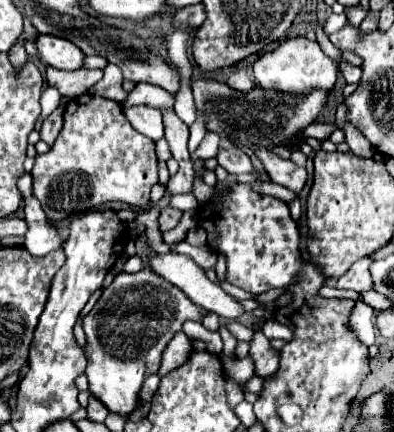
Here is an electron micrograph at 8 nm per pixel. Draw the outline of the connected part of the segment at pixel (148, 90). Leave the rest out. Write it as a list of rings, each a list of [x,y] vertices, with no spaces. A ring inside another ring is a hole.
[[[137,83],[133,87],[133,91],[129,91],[123,101],[125,107],[149,105],[155,109],[173,109],[173,103],[175,103],[173,93],[161,89],[159,85],[151,85],[151,83]]]

